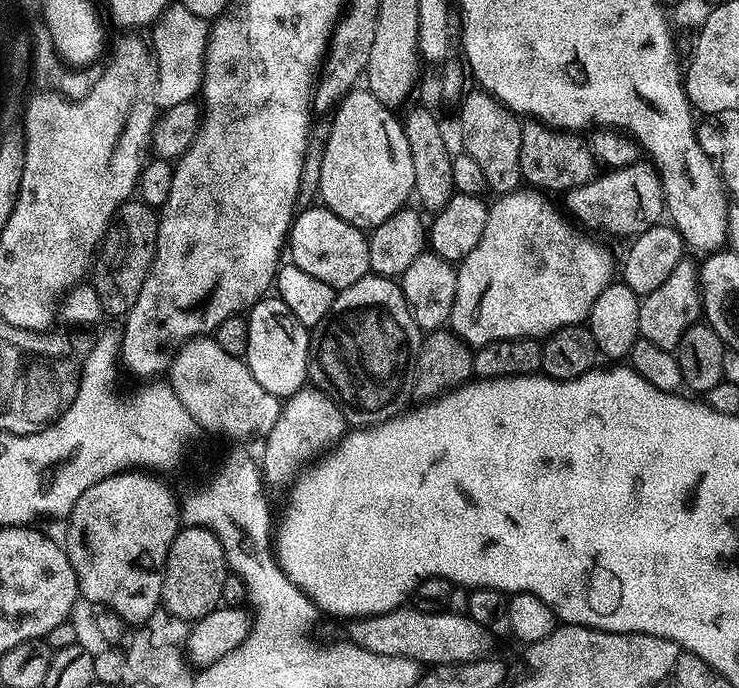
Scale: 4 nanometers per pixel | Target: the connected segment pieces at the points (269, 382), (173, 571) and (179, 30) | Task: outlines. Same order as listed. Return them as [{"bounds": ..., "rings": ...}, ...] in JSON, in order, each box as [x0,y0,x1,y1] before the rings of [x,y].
[{"bounds":[246,298,310,398],"rings":[[[261,298],[247,309],[246,319],[248,321],[248,355],[246,357],[250,373],[254,374],[254,379],[268,390],[270,394],[279,398],[287,398],[299,392],[301,388],[309,383],[308,379],[308,341],[310,330],[294,314],[290,314],[290,306],[282,302],[279,298]]]},{"bounds":[162,527,230,622],"rings":[[[181,527],[170,546],[162,582],[162,608],[169,616],[195,622],[222,604],[222,582],[230,574],[222,542],[209,528]]]},{"bounds":[150,2,209,109],"rings":[[[178,2],[169,3],[166,11],[151,25],[152,40],[150,47],[158,66],[158,86],[156,102],[161,109],[178,106],[178,102],[193,99],[200,92],[204,83],[204,60],[209,48],[209,21],[198,18],[186,6]]]}]

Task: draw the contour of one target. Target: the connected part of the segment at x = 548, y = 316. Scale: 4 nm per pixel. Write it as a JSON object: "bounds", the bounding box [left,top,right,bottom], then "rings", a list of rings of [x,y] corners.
{"bounds":[450,190,613,349],"rings":[[[517,190],[503,193],[499,198],[494,199],[496,201],[491,201],[486,218],[486,230],[482,230],[482,238],[478,238],[478,246],[474,246],[474,250],[470,250],[470,254],[466,254],[466,258],[459,261],[456,268],[458,290],[454,298],[450,328],[465,344],[473,349],[481,348],[484,344],[498,342],[499,340],[546,338],[551,332],[558,331],[559,328],[565,328],[571,324],[584,324],[594,306],[594,298],[598,298],[598,294],[602,294],[602,290],[606,290],[606,286],[613,283],[611,254],[604,248],[598,248],[592,241],[587,241],[584,237],[579,236],[575,232],[577,229],[567,219],[562,220],[547,199],[551,200],[540,190]]]}

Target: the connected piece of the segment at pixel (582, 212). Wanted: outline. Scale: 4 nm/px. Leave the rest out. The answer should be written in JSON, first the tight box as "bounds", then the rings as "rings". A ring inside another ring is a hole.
{"bounds":[563,162,666,238],"rings":[[[637,162],[625,168],[613,168],[603,174],[597,175],[589,184],[571,188],[563,197],[568,207],[567,215],[577,225],[585,224],[590,231],[601,232],[604,236],[635,238],[661,223],[666,212],[664,187],[660,173],[651,163]]]}

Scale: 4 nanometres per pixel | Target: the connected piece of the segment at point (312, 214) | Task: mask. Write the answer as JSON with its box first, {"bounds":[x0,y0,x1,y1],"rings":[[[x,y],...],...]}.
{"bounds":[286,206,370,290],"rings":[[[313,206],[304,212],[295,213],[286,248],[292,251],[290,260],[298,266],[298,270],[306,270],[306,274],[311,274],[321,282],[326,282],[326,286],[337,290],[354,286],[358,278],[370,272],[368,236],[323,206]]]}

